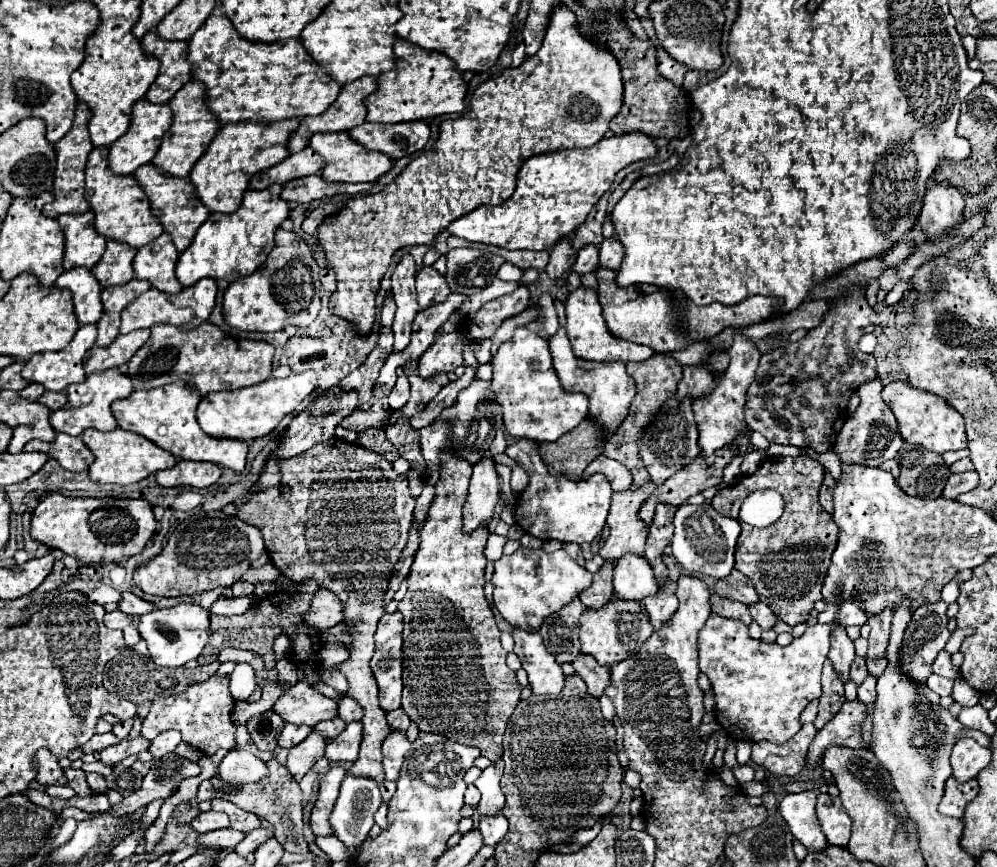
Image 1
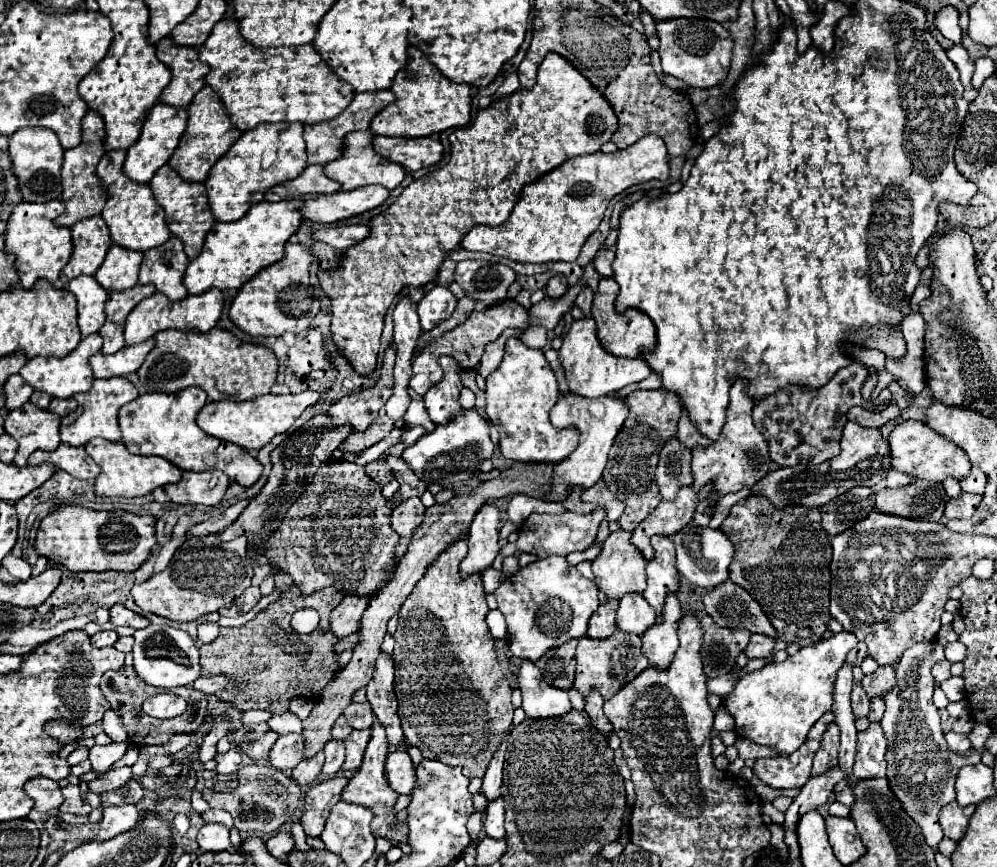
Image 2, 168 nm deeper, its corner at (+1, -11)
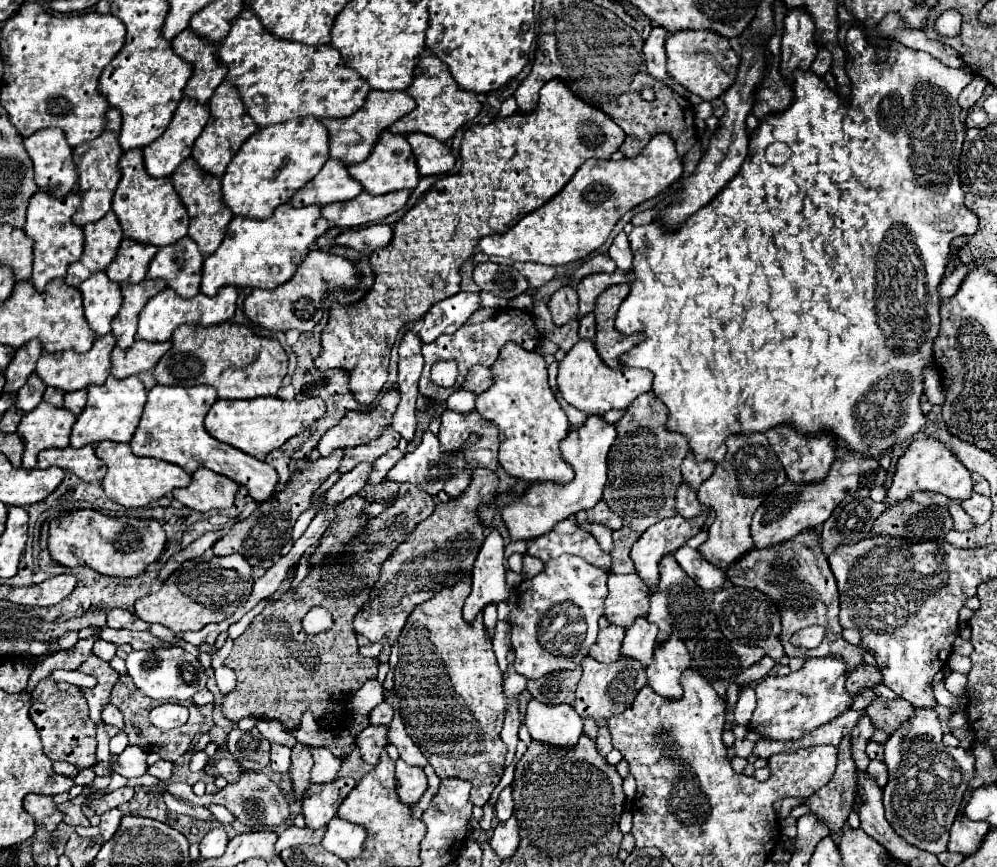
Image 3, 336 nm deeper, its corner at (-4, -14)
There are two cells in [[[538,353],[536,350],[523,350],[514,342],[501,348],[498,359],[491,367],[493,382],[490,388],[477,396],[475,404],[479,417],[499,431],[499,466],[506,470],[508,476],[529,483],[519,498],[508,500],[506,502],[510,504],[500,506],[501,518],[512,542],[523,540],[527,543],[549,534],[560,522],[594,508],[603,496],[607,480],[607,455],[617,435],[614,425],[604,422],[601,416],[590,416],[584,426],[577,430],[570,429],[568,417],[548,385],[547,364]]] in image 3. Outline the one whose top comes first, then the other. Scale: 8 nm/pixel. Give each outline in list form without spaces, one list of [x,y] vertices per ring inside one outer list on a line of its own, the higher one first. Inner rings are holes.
[[[509,342],[498,353],[498,359],[491,367],[493,382],[490,388],[477,396],[475,409],[483,421],[488,421],[499,431],[498,462],[506,470],[508,476],[517,478],[526,483],[552,482],[555,485],[565,486],[574,479],[574,471],[562,459],[560,445],[568,436],[570,423],[568,417],[555,394],[548,385],[548,369],[544,357],[539,352],[523,350],[518,343]]]
[[[590,416],[584,426],[569,431],[561,442],[560,450],[562,459],[574,471],[574,479],[565,486],[555,485],[550,481],[529,483],[519,498],[508,500],[506,502],[510,504],[500,506],[501,518],[510,532],[512,542],[523,540],[527,543],[549,534],[560,522],[594,508],[603,496],[607,480],[607,455],[616,435],[614,425],[604,422],[601,416]]]

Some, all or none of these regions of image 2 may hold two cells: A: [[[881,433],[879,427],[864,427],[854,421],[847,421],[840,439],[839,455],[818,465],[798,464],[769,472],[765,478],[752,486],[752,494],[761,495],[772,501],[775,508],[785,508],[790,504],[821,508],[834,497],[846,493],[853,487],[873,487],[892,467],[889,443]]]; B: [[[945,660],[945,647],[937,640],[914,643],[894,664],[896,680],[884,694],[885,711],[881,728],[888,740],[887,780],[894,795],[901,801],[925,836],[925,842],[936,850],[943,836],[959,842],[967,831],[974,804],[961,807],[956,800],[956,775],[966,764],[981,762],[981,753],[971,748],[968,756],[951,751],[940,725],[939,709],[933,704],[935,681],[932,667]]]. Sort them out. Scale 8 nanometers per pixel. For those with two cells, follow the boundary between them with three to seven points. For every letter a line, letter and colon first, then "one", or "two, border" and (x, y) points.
A: one
B: two, border (955, 800), (947, 802), (939, 810), (937, 816), (938, 824), (944, 835)

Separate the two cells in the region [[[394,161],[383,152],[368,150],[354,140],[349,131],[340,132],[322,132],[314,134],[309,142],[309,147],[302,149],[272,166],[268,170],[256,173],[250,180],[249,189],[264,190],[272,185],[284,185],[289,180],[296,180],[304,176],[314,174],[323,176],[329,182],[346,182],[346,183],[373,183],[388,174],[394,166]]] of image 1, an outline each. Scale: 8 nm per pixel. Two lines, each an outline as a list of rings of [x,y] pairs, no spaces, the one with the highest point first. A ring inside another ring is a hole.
[[[349,131],[314,134],[309,142],[309,148],[317,152],[325,161],[325,167],[319,172],[319,175],[329,182],[373,183],[380,176],[388,174],[395,161],[383,152],[368,150],[362,144],[356,142],[350,136]]]
[[[306,147],[272,166],[268,170],[256,173],[250,180],[249,189],[264,190],[272,185],[284,185],[289,180],[296,180],[304,176],[319,175],[325,167],[325,161],[312,148]]]

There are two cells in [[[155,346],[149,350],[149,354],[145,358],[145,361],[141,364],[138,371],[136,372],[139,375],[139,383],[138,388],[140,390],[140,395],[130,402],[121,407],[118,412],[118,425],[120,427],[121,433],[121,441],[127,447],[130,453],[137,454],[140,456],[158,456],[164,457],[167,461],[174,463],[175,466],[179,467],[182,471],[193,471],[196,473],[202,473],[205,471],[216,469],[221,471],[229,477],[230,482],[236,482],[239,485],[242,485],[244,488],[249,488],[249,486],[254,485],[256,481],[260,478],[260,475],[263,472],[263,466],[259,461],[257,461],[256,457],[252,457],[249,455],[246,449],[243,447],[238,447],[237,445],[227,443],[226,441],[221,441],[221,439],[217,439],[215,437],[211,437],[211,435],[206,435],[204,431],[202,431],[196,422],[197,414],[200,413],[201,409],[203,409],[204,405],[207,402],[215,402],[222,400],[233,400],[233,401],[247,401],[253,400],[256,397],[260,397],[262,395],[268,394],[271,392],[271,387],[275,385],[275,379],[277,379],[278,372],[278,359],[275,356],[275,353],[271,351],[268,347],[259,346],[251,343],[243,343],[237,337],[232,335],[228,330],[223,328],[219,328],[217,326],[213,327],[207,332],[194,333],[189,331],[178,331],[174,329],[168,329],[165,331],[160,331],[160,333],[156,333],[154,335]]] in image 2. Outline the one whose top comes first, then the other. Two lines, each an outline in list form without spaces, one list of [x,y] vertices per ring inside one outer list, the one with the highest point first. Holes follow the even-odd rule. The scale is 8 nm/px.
[[[213,327],[207,332],[194,333],[168,329],[154,335],[155,346],[149,350],[138,371],[141,393],[178,393],[182,389],[198,387],[207,394],[208,402],[233,400],[247,401],[271,392],[278,372],[278,359],[268,347],[243,343],[228,330]]]
[[[198,387],[182,389],[178,393],[140,393],[138,397],[121,407],[118,412],[118,425],[120,427],[121,441],[130,453],[140,456],[164,457],[174,463],[182,471],[202,473],[216,469],[229,477],[230,482],[236,482],[244,488],[254,485],[263,472],[263,466],[256,457],[249,455],[246,449],[237,445],[221,441],[211,435],[206,435],[196,422],[197,414],[200,413],[207,403],[207,394]]]

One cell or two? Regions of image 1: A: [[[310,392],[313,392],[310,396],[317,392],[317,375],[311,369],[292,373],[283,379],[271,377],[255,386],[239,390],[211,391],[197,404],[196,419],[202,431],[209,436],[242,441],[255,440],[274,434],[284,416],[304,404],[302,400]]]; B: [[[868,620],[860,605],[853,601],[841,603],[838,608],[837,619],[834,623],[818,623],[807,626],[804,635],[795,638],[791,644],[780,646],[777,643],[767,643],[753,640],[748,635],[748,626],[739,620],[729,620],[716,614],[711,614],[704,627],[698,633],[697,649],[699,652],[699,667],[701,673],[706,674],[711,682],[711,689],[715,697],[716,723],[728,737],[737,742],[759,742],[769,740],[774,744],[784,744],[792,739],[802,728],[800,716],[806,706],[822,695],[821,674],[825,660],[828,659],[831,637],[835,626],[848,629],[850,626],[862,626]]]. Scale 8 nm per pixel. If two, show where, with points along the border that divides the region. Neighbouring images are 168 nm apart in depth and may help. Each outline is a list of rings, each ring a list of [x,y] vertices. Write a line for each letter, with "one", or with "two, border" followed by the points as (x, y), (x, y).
A: one
B: one

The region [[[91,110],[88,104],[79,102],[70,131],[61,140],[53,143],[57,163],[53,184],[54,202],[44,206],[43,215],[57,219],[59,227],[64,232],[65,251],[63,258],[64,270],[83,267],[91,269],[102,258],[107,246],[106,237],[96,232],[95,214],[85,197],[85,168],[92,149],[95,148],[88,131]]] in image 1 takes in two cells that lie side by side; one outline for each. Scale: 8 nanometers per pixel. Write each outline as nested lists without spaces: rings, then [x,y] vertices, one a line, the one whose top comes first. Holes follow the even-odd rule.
[[[79,102],[75,110],[75,117],[70,131],[61,140],[53,143],[57,163],[53,184],[54,202],[44,206],[43,215],[58,219],[61,214],[79,214],[91,210],[90,203],[85,197],[85,168],[92,149],[95,148],[88,131],[88,122],[91,118],[91,110],[88,104]]]
[[[88,210],[79,214],[61,214],[57,221],[65,237],[64,270],[93,268],[107,246],[106,237],[96,232],[94,212]]]

